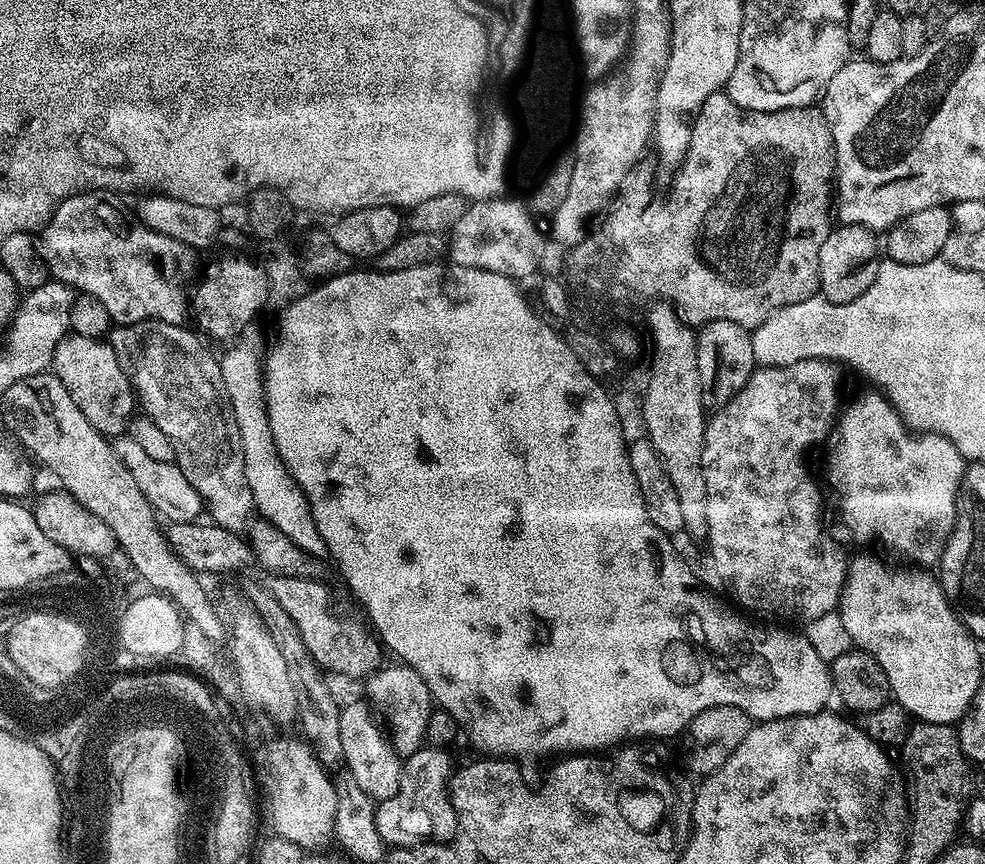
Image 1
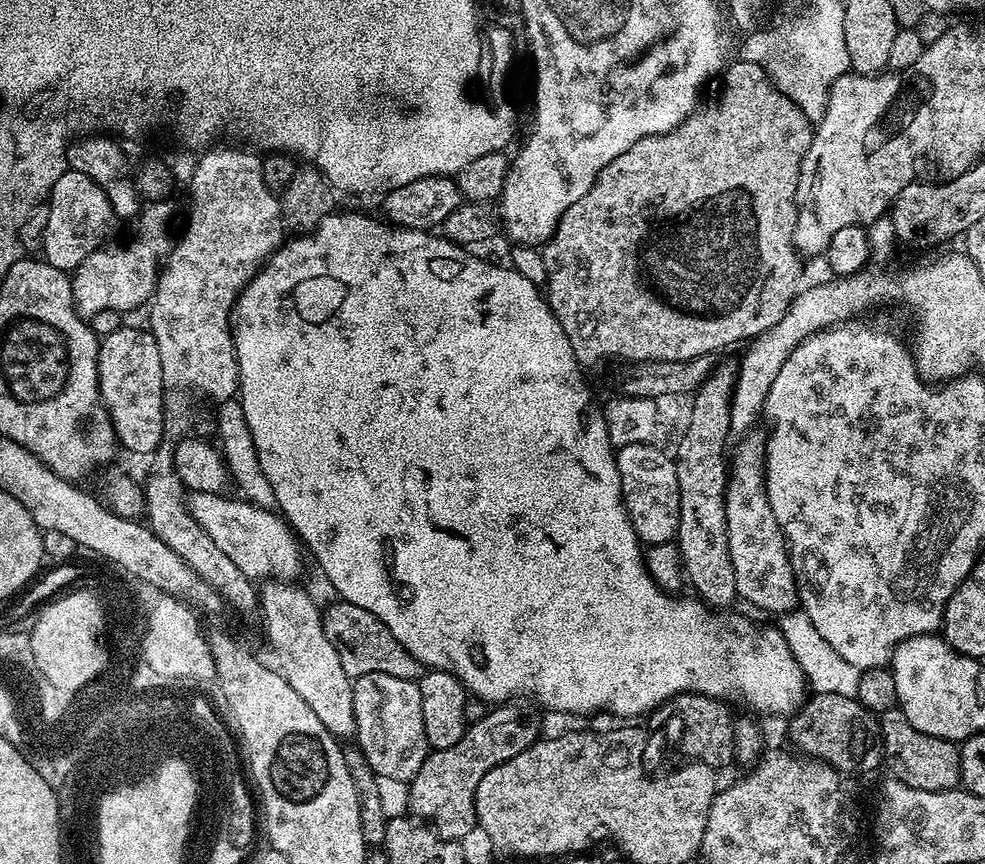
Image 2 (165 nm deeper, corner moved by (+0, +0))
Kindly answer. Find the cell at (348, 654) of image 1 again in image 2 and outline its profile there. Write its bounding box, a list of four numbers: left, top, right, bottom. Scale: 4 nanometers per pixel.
[323,599,426,681]

